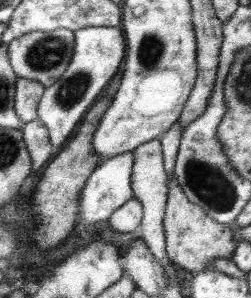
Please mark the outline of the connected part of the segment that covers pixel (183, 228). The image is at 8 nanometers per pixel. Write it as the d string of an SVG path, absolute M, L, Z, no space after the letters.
M175 174L167 176L168 194L163 218L165 250L173 263L190 272L192 276L212 268L217 259L231 259L235 252L234 230L228 224L218 223L186 198Z

